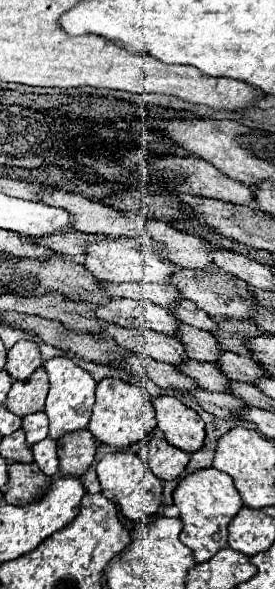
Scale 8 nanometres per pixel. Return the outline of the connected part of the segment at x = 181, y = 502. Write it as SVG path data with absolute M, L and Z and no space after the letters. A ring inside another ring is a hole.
M210 467L198 469L180 481L174 491L174 505L180 509L180 519L184 523L180 541L192 549L198 563L204 563L210 561L220 549L228 547L228 525L244 503L234 487L234 481L226 473Z

